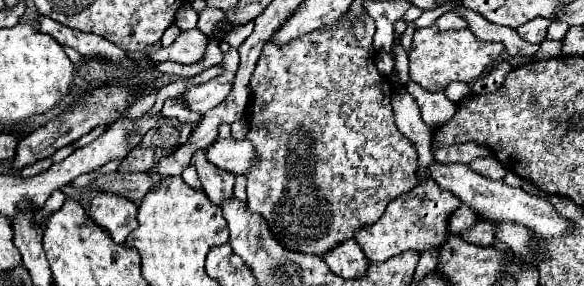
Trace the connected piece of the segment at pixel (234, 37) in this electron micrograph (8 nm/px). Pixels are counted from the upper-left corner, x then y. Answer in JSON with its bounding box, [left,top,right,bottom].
[223,20,255,46]

